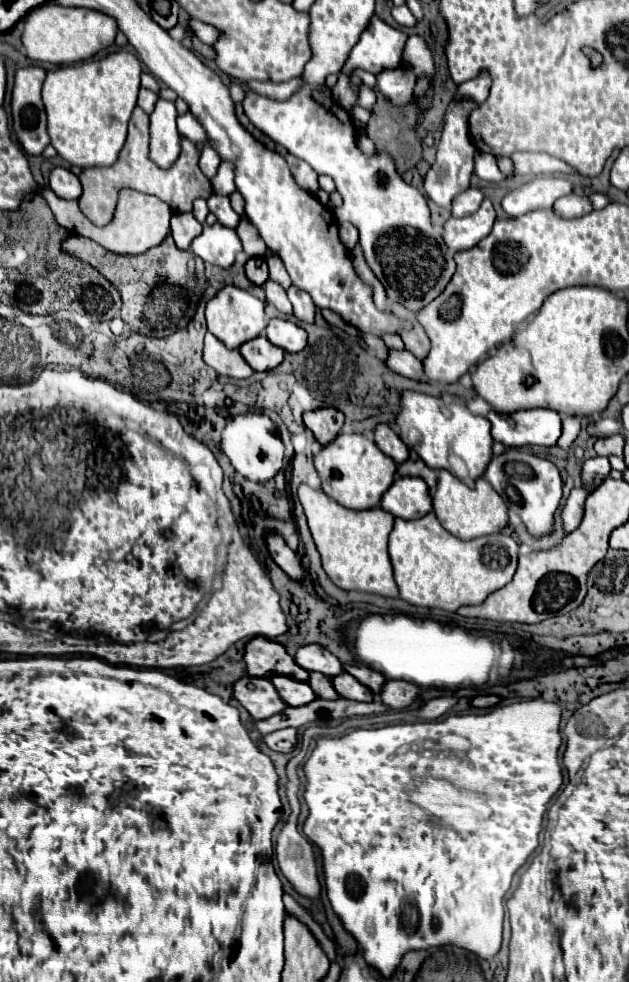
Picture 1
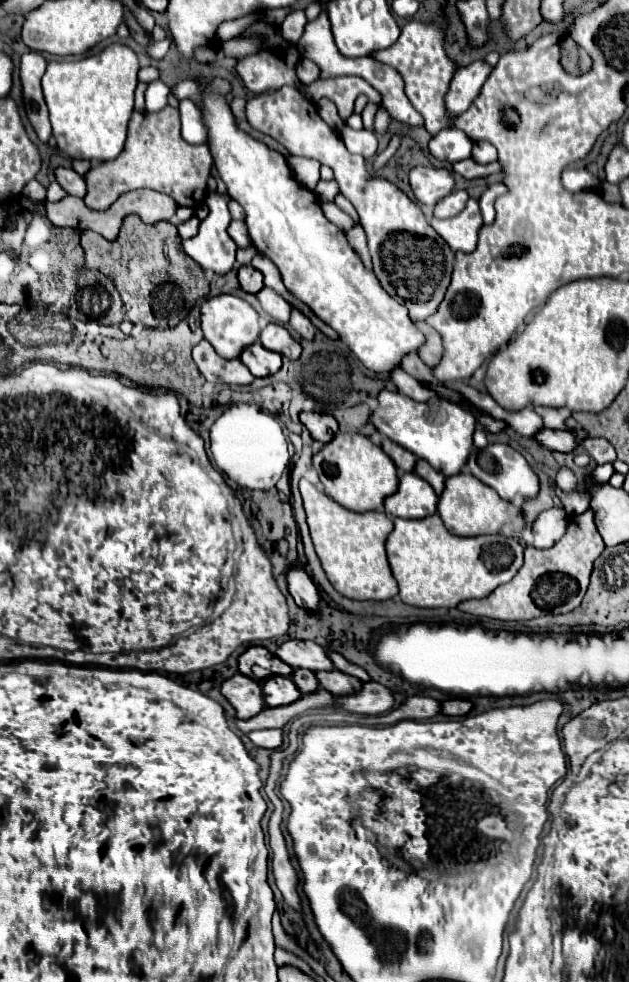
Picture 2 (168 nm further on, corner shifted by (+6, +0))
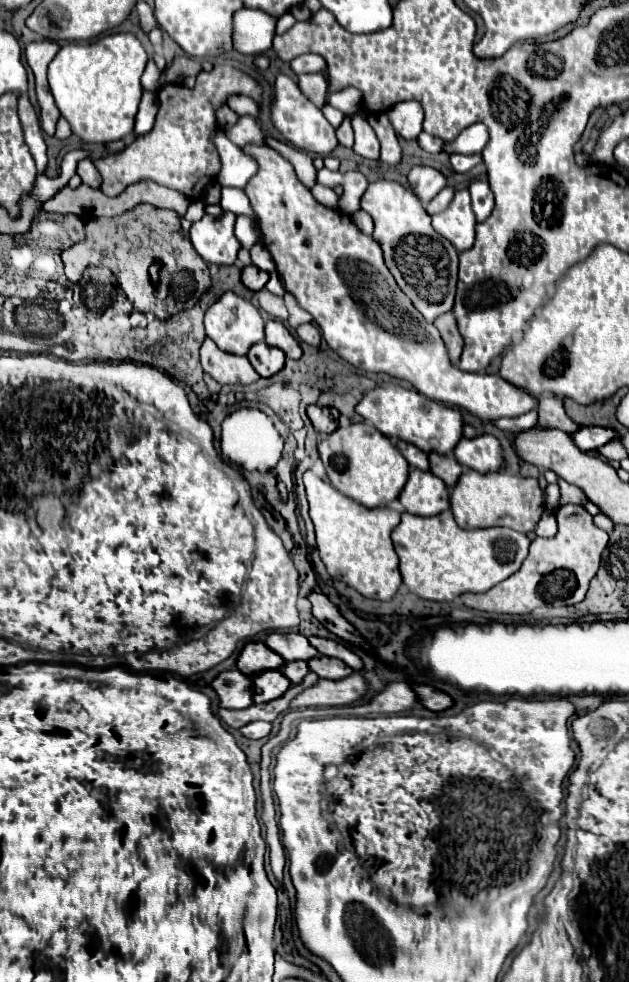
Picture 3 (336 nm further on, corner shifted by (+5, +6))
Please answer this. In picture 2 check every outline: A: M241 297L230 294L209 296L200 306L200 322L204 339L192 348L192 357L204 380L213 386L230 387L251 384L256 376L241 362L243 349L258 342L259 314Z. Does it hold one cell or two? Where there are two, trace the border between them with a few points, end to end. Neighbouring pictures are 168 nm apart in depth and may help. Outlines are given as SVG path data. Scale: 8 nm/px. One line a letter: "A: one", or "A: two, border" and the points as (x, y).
A: two, border (204, 339), (222, 357), (229, 359), (239, 358)

